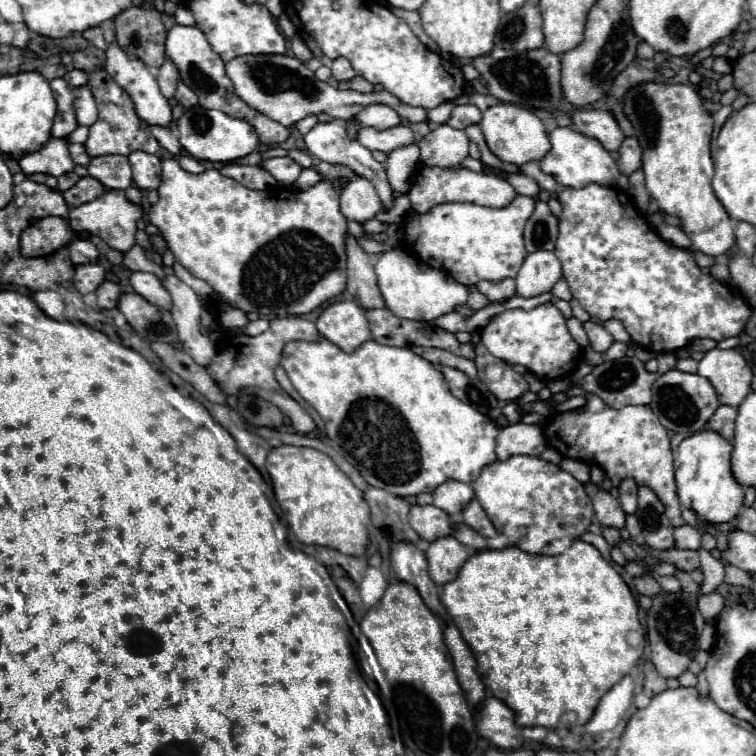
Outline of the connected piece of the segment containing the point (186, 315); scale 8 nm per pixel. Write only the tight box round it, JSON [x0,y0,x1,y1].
[162,274,218,368]

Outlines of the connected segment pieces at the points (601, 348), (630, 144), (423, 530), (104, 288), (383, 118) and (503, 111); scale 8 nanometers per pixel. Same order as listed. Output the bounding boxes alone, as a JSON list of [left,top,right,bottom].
[[584,320,614,352],[616,136,642,176],[408,504,452,542],[96,282,120,310],[354,104,400,130],[480,104,550,166]]

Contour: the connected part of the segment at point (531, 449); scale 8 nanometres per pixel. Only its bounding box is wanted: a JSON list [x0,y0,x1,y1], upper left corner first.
[496,422,548,460]

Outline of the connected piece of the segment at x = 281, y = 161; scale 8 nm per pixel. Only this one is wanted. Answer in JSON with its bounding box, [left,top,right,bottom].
[262,158,302,186]

